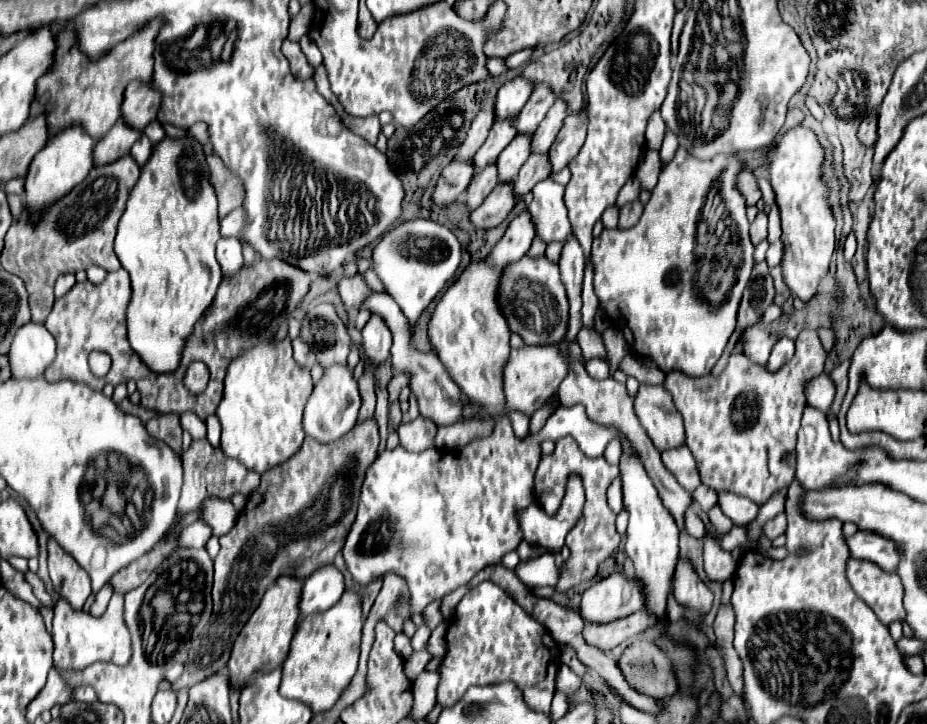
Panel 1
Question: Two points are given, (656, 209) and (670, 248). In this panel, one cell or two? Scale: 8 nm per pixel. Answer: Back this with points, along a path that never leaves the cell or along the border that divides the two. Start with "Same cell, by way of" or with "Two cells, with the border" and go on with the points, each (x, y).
Same cell, by way of (660, 229)

